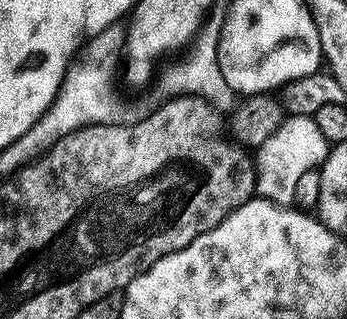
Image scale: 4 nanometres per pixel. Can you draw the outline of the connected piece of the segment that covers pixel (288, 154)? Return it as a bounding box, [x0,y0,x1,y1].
[256,114,330,205]

